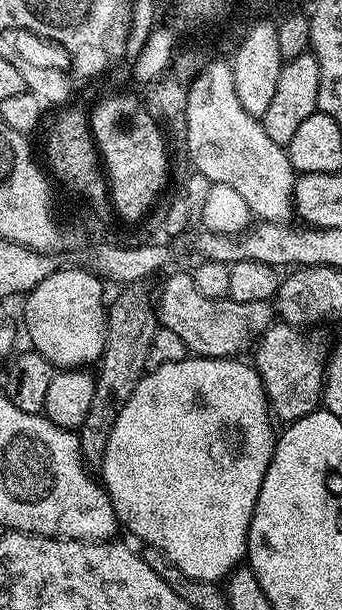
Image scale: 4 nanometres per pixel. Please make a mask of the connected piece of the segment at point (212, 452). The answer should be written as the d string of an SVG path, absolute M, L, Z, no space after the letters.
M192 355L181 362L169 362L169 366L150 369L137 390L133 390L133 398L125 402L125 410L117 414L117 422L113 422L113 434L109 434L109 446L105 446L101 465L101 483L107 489L107 497L113 502L115 517L119 519L120 525L124 529L128 528L137 539L144 540L142 543L146 547L161 550L161 554L165 554L165 558L169 558L169 562L173 562L181 574L210 584L226 581L244 563L253 510L257 506L261 482L265 482L277 439L277 428L274 428L276 425L273 423L273 413L267 402L263 380L254 366L250 363L242 364L241 361L239 358L214 360L208 356Z

